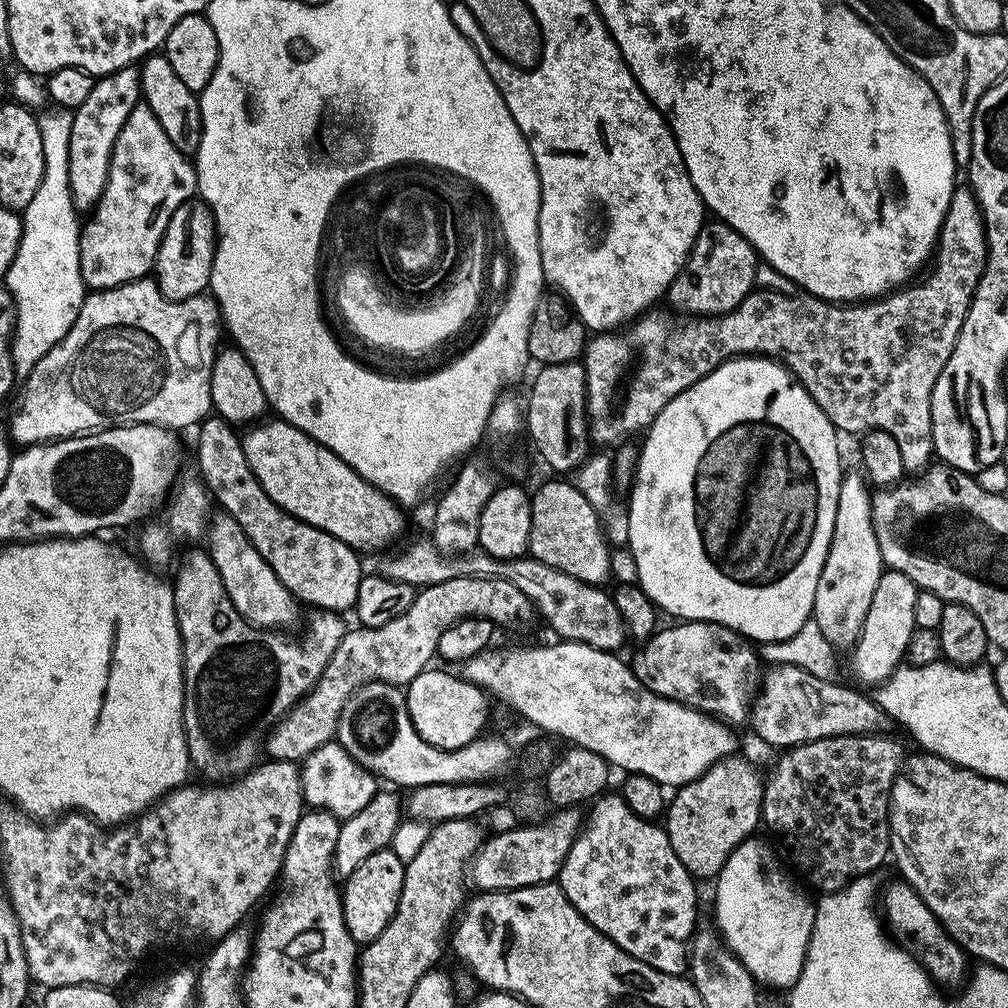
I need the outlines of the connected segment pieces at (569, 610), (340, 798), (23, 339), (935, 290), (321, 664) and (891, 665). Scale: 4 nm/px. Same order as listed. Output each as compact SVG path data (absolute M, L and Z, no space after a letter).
M424 538L424 540L416 540L413 544L398 549L397 552L390 553L389 556L383 556L379 557L379 559L381 558L380 568L378 568L379 575L390 578L394 582L406 582L417 590L429 588L438 582L446 582L450 578L459 576L496 576L499 580L514 582L514 586L518 586L518 590L522 590L522 594L526 594L526 598L531 600L533 609L538 616L541 616L560 635L557 637L561 641L573 640L579 644L594 646L598 650L607 652L620 650L624 640L626 641L626 629L622 614L618 614L618 606L614 606L611 595L607 591L604 593L603 587L582 582L562 570L554 570L554 566L546 566L546 562L538 562L531 554L519 560L499 560L479 550L451 556L437 550L431 539Z
M329 742L314 750L314 754L307 756L299 765L299 769L305 805L309 809L321 808L333 812L341 822L358 814L358 810L362 810L362 806L366 806L366 802L370 802L378 791L377 777L350 758L348 751L338 742Z
M44 110L39 113L42 134L44 173L38 194L22 213L24 229L18 254L10 262L10 270L3 276L3 283L16 304L16 327L10 347L16 375L27 378L38 366L41 358L74 326L78 310L86 295L86 285L80 269L81 217L74 206L70 190L70 126L72 112Z
M967 182L957 183L952 190L950 206L946 210L946 218L940 227L940 237L936 240L936 250L934 259L927 269L928 277L921 284L913 283L911 286L897 288L894 292L880 297L878 300L866 300L863 302L833 302L823 300L817 296L810 296L807 292L800 290L794 296L778 294L765 288L754 290L745 300L734 310L723 312L720 316L689 316L687 314L677 314L667 307L653 306L647 312L641 312L635 320L627 326L621 326L610 332L601 332L593 335L584 346L582 363L586 370L586 398L584 405L588 411L588 434L593 445L612 444L619 446L633 439L635 432L643 433L652 427L653 422L662 414L662 410L682 390L694 386L706 374L710 374L718 366L722 366L725 360L731 360L738 356L767 356L769 360L776 360L783 364L791 372L801 386L814 398L814 402L830 418L832 425L836 427L837 433L856 432L863 434L870 430L884 430L898 442L898 451L902 453L904 471L908 474L920 474L933 463L934 460L934 426L930 418L930 398L934 390L934 382L938 382L938 374L942 374L942 366L950 362L950 354L954 354L954 342L958 342L958 334L962 330L962 322L966 322L966 314L970 310L972 295L976 292L978 282L986 270L986 258L988 257L988 247L986 246L986 226L982 218L982 210L978 206L978 198L974 198L974 190Z
M200 546L189 547L185 551L189 552L179 557L180 565L178 560L172 584L176 621L184 647L184 737L189 765L208 779L205 781L222 784L240 779L261 763L269 732L316 685L334 650L338 650L338 642L342 642L346 625L339 612L313 611L308 620L308 637L300 645L283 631L247 624L234 610L212 557L203 547L196 547Z
M888 570L880 577L874 590L874 602L870 602L870 610L866 614L864 628L850 649L852 672L861 680L861 685L879 686L894 669L901 667L907 642L917 628L914 622L914 598L917 591L916 583L901 572Z

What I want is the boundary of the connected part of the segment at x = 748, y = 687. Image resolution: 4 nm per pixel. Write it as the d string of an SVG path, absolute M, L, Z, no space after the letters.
M708 620L673 624L676 624L673 628L661 627L637 647L640 649L630 659L630 667L638 682L662 698L714 716L729 725L737 726L743 720L745 723L750 716L754 682L762 676L762 660L757 649L724 624L712 624Z

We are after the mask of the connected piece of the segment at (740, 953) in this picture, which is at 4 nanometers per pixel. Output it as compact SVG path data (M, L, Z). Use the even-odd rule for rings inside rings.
M756 839L742 841L730 854L730 858L726 858L726 866L722 866L722 870L714 877L714 885L716 884L714 927L757 985L769 984L772 988L791 990L804 969L804 955L814 926L816 905L813 897L808 897L796 885L797 877L786 867L777 849L767 839L764 839L765 841Z

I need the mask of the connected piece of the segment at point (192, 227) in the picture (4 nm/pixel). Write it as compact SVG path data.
M193 198L182 202L166 226L166 234L158 246L154 279L160 295L167 300L185 300L201 295L210 285L210 274L216 253L216 219L206 201Z

